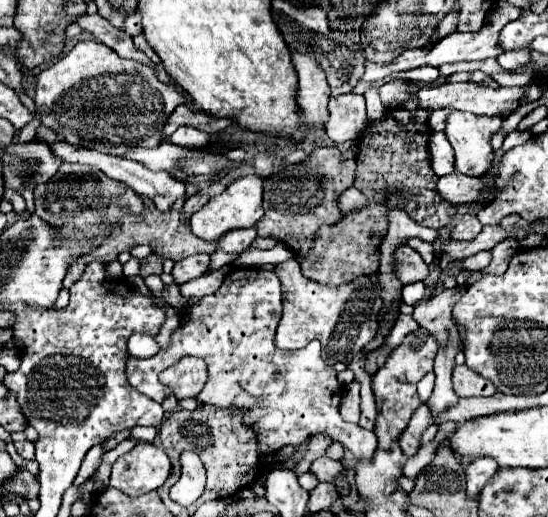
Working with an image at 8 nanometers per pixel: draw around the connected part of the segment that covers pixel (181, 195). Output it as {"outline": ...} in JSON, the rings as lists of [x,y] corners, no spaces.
{"outline":[[[55,141],[55,143],[49,145],[49,147],[51,147],[51,151],[55,153],[55,157],[59,157],[59,159],[65,161],[65,163],[81,163],[81,165],[97,167],[97,169],[103,171],[107,177],[117,179],[117,181],[133,187],[137,193],[149,197],[161,213],[167,213],[177,199],[185,199],[185,183],[173,179],[173,177],[171,177],[169,173],[165,173],[165,171],[155,173],[155,171],[145,169],[145,165],[141,165],[141,163],[137,163],[137,161],[129,161],[129,159],[125,159],[125,157],[115,157],[115,155],[105,155],[105,153],[99,153],[97,149],[75,147],[75,145],[69,145],[69,143],[65,143],[65,141]]]}

